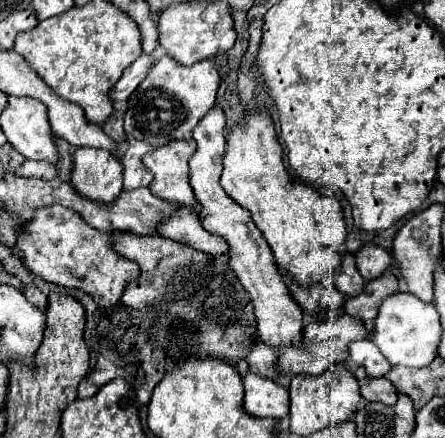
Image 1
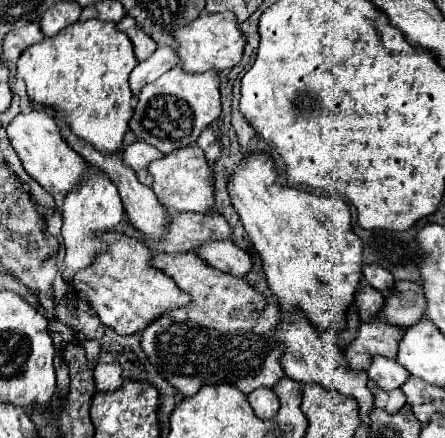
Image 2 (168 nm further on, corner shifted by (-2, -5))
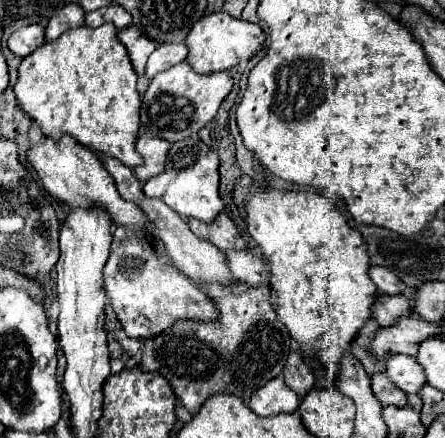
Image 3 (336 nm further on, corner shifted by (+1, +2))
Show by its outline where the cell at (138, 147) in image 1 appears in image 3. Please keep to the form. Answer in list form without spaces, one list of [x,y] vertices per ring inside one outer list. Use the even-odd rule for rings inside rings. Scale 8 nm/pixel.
[[[141,136],[137,140],[137,152],[143,156],[145,162],[141,166],[133,168],[133,174],[139,180],[149,180],[151,176],[157,176],[159,172],[163,172],[167,150],[169,150],[169,144],[165,140]]]

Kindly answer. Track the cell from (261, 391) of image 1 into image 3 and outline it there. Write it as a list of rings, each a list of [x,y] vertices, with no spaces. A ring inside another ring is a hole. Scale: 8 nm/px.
[[[273,378],[261,386],[251,398],[249,408],[259,416],[273,416],[279,412],[293,412],[299,406],[299,396],[285,386],[285,380]]]

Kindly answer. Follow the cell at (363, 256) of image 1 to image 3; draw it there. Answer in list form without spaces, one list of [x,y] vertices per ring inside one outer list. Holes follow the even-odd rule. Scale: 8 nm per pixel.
[[[371,266],[369,268],[369,278],[375,282],[377,292],[379,294],[403,294],[407,290],[407,286],[393,276],[393,272],[389,272],[389,268],[381,268],[381,266]]]

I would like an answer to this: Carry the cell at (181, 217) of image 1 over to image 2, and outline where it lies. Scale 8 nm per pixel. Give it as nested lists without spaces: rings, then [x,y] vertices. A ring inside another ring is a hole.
[[[208,241],[202,243],[200,249],[196,251],[208,265],[224,271],[224,273],[232,273],[238,277],[244,277],[252,271],[252,257],[242,251],[238,245],[234,245],[232,241]]]

